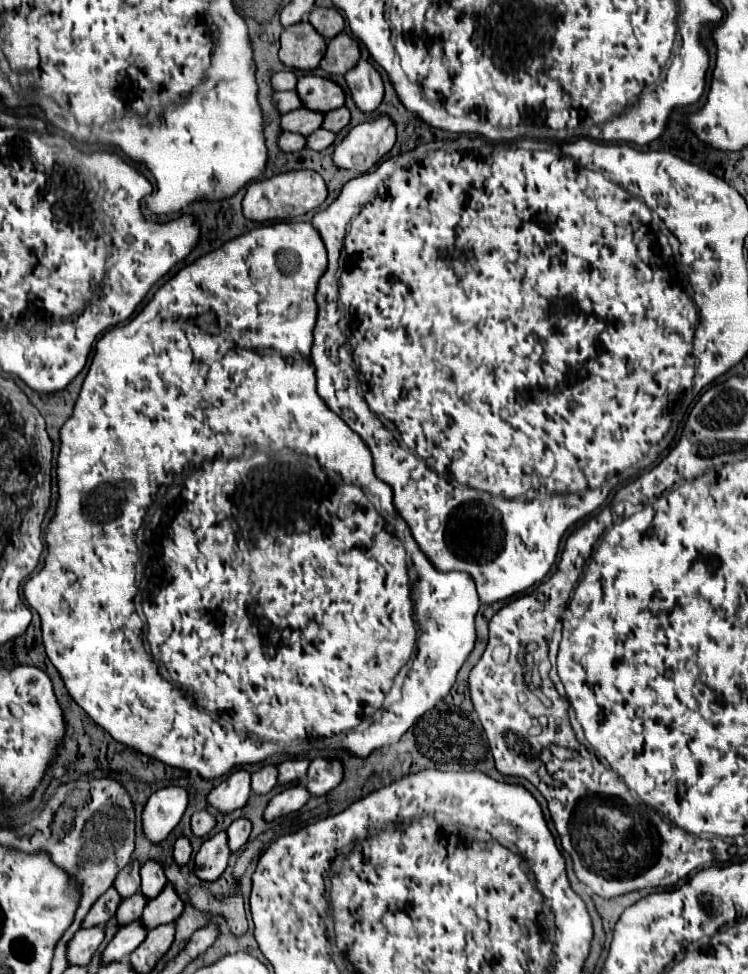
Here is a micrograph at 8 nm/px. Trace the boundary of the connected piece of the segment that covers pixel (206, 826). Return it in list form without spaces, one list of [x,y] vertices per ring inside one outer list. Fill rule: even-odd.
[[[199,810],[199,812],[195,812],[195,814],[191,816],[191,830],[193,830],[193,834],[197,834],[197,836],[209,834],[209,832],[215,828],[215,824],[217,824],[217,818],[215,818],[215,814],[209,812],[209,810]]]

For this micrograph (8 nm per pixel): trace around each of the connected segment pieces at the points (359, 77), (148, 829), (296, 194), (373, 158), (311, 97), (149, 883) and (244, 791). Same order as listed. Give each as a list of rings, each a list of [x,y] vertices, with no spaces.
[[[359,60],[355,68],[345,74],[347,86],[359,110],[373,112],[383,100],[383,78],[381,74],[367,62]]]
[[[167,786],[157,790],[145,804],[143,830],[151,842],[163,842],[181,822],[189,806],[189,792],[183,786]]]
[[[291,170],[277,174],[267,180],[251,182],[247,186],[243,198],[243,214],[249,220],[267,222],[267,220],[291,220],[303,216],[315,208],[319,208],[327,198],[327,184],[325,180],[313,170]]]
[[[379,114],[375,120],[349,130],[343,142],[335,146],[333,162],[345,170],[367,172],[393,148],[395,140],[397,130],[393,120]]]
[[[301,76],[297,92],[303,106],[319,112],[329,112],[345,104],[343,88],[325,76]]]
[[[147,860],[147,864],[141,866],[141,892],[147,898],[155,898],[167,884],[163,862],[159,860]]]
[[[237,770],[227,776],[219,786],[215,786],[207,800],[215,812],[231,812],[235,808],[243,808],[251,796],[251,774],[245,770]]]

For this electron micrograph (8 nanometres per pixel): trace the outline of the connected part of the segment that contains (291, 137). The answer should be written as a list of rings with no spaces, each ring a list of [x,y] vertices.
[[[283,132],[279,136],[279,146],[283,146],[281,150],[285,152],[299,152],[305,148],[305,144],[307,144],[307,138],[299,136],[297,132]]]

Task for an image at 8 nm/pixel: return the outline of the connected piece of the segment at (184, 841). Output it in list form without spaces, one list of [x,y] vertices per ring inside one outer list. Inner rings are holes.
[[[179,836],[179,838],[177,838],[173,854],[175,854],[175,862],[177,862],[177,864],[187,864],[187,862],[189,862],[189,858],[191,858],[191,854],[193,854],[193,848],[191,848],[191,842],[189,842],[187,836]]]

